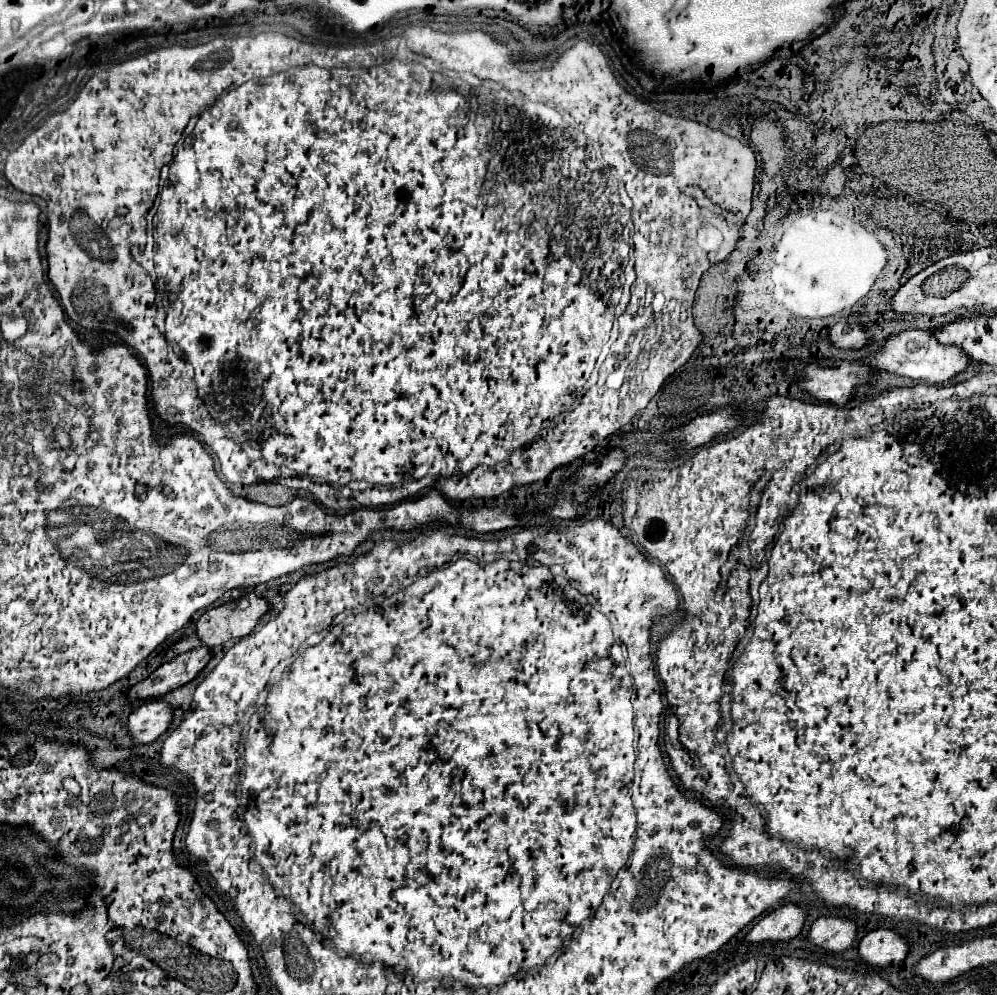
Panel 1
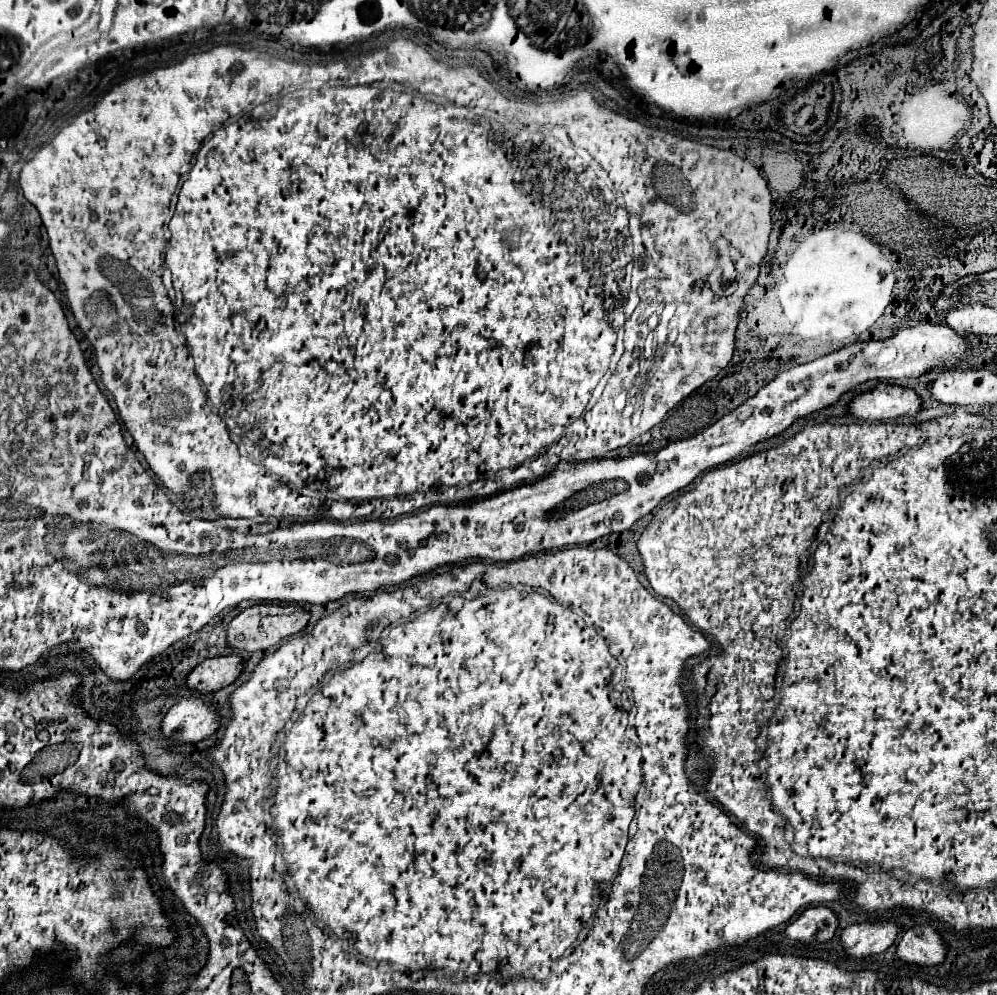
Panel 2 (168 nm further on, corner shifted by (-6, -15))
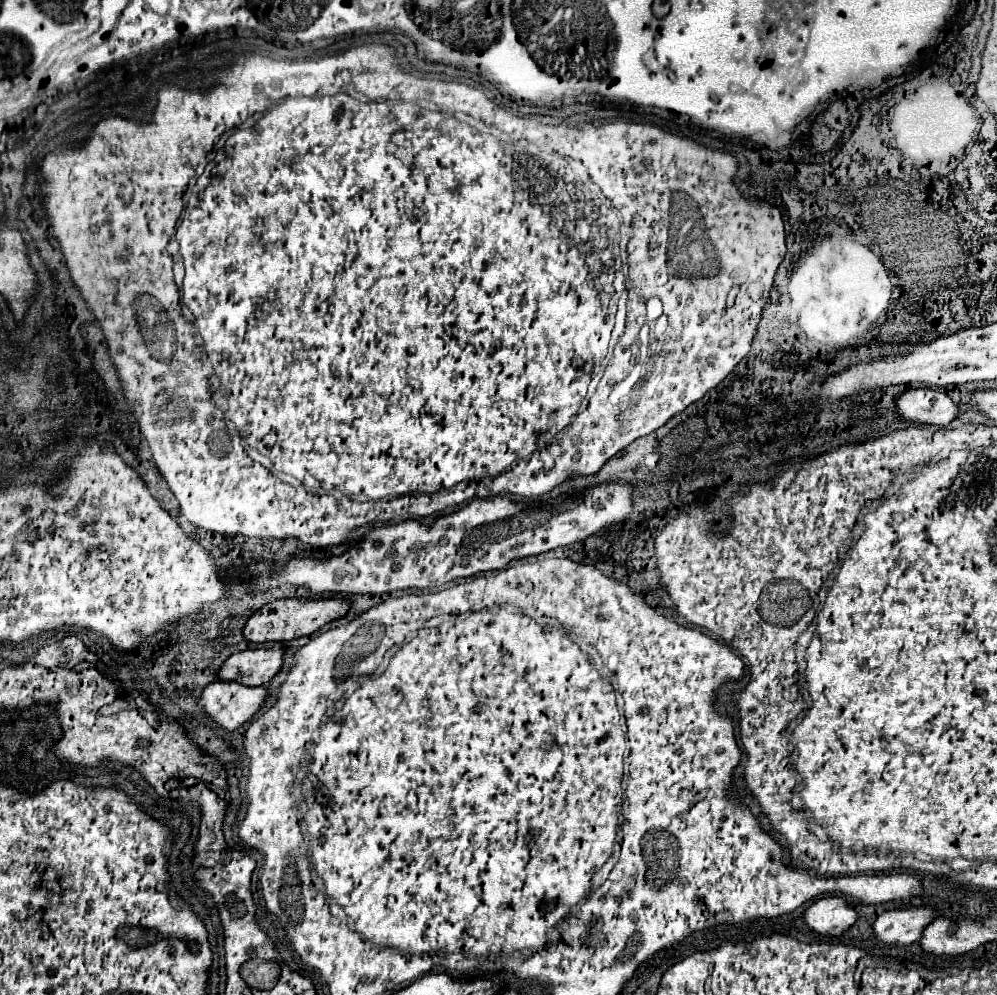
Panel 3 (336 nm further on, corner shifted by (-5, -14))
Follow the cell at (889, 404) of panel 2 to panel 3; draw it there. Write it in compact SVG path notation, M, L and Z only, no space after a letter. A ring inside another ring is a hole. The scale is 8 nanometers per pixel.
M910 388L896 398L894 406L900 418L918 424L946 426L958 414L956 404L946 396L946 392L932 388Z

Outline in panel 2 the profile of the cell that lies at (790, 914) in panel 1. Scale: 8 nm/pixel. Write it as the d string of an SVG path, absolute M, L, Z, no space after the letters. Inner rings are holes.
M809 907L805 909L789 927L785 929L785 935L795 941L805 941L805 943L819 943L819 941L829 941L835 937L839 927L837 915L825 907Z

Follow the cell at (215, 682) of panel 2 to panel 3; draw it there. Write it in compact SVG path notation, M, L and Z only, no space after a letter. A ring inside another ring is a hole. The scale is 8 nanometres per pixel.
M282 644L232 654L218 670L218 680L244 686L266 684L282 666Z

